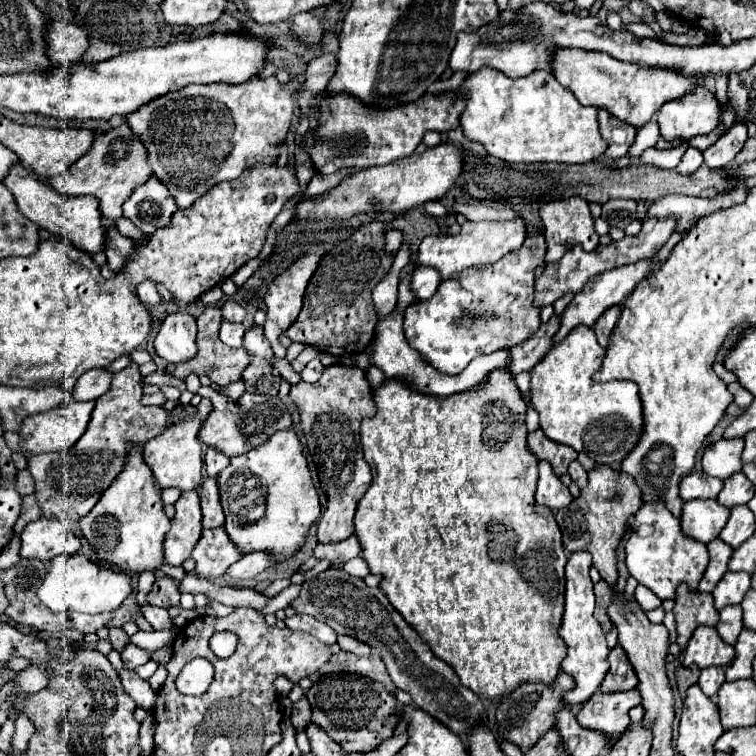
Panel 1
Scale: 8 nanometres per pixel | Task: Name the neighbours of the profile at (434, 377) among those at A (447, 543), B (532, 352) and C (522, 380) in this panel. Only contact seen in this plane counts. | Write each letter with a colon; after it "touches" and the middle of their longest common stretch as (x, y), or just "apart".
A: touches (433, 395)
B: touches (506, 357)
C: apart

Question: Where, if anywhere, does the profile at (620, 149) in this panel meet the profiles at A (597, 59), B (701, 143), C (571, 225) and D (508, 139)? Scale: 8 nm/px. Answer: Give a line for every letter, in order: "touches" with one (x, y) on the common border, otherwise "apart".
A: touches (617, 116)
B: apart
C: apart
D: touches (600, 132)

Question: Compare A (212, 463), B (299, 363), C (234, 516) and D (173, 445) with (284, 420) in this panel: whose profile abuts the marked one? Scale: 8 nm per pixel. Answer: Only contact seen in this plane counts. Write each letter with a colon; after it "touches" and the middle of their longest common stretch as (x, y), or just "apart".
A: touches (219, 450)
B: apart
C: touches (260, 443)
D: touches (198, 431)

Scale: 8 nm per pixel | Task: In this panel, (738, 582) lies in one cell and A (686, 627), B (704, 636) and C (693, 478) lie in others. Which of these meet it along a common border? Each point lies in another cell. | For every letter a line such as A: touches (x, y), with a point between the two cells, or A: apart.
A: touches (713, 601)
B: apart
C: apart

